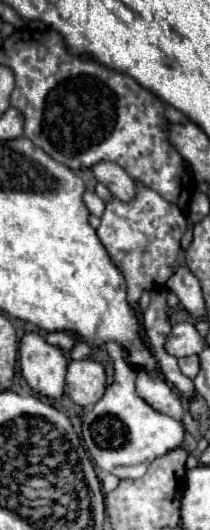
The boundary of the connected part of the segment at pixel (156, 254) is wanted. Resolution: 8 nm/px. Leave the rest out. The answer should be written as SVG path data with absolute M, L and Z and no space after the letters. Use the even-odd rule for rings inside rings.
M135 180L135 196L129 202L121 202L119 198L111 198L109 202L105 202L105 212L101 216L97 236L111 256L111 262L119 268L127 282L129 304L137 304L145 290L165 288L167 280L175 272L173 266L181 250L179 240L185 228L185 214L139 180ZM159 263L162 263L163 268L159 268Z

